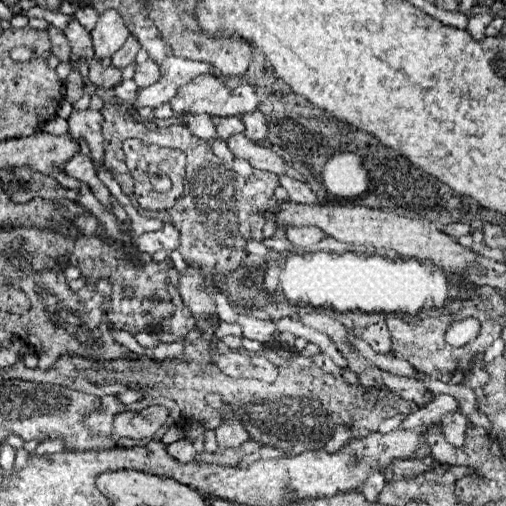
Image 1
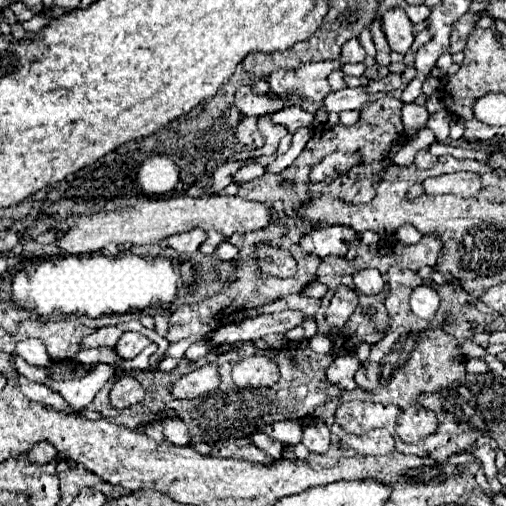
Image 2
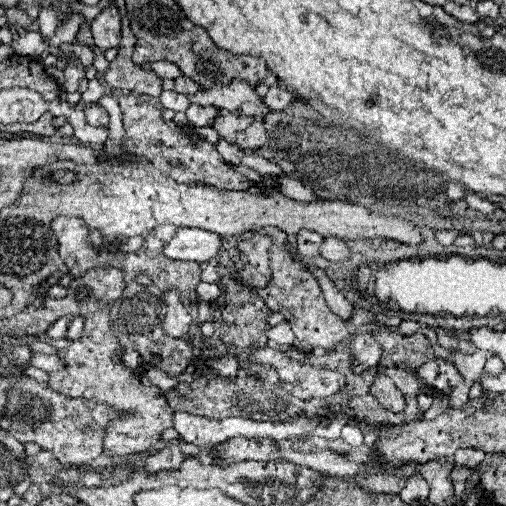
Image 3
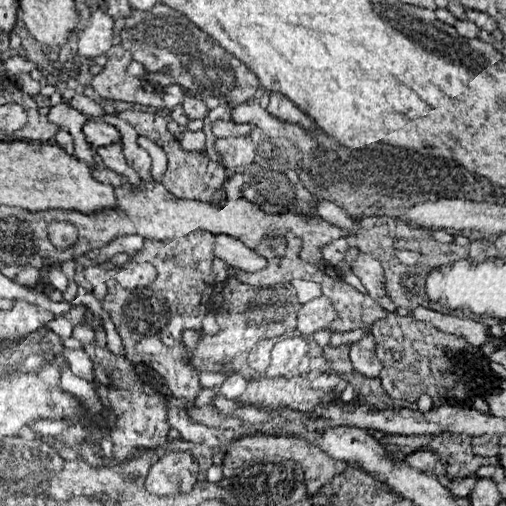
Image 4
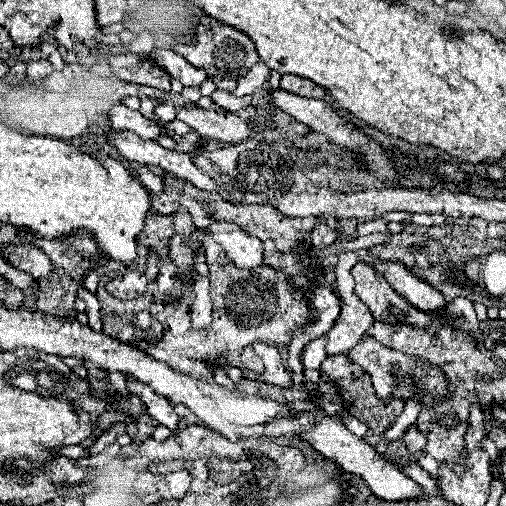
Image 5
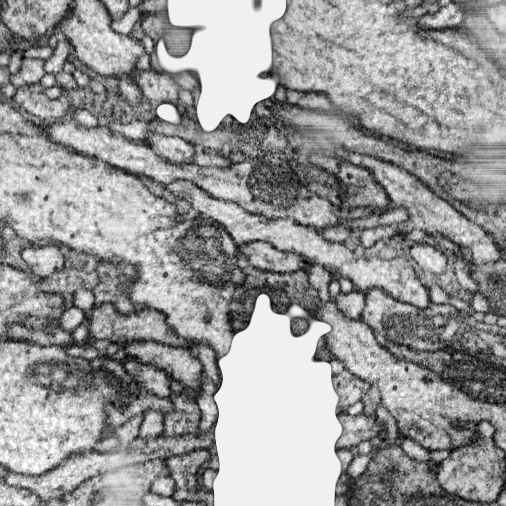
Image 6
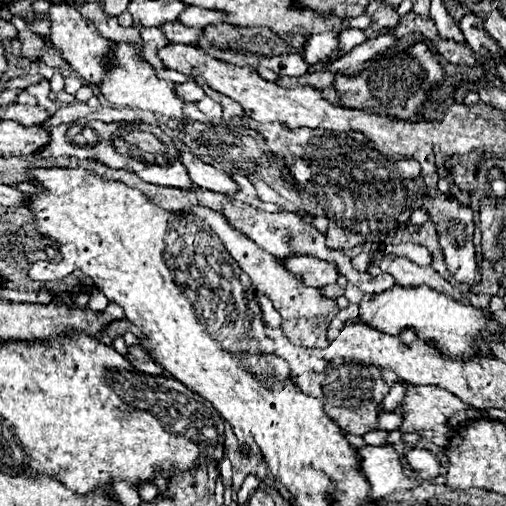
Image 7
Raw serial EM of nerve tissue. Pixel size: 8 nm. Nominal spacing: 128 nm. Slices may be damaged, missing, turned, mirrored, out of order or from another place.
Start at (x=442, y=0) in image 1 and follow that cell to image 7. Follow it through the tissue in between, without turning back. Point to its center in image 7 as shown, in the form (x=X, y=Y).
(x=384, y=16)

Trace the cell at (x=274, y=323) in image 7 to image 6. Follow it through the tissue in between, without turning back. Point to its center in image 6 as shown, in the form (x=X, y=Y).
(x=399, y=277)

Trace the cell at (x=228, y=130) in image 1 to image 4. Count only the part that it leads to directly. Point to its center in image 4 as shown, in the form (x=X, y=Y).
(x=196, y=110)

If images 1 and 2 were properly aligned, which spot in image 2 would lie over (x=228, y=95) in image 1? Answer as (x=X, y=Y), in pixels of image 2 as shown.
(x=277, y=95)

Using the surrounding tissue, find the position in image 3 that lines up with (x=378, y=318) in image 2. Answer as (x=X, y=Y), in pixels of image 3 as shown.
(x=127, y=318)

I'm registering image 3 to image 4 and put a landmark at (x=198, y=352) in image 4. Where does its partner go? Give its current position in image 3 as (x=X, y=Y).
(x=190, y=346)

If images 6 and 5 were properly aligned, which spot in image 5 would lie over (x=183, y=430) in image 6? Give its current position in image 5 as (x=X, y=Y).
(x=184, y=444)

